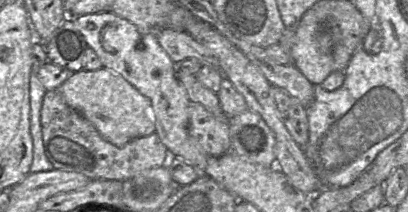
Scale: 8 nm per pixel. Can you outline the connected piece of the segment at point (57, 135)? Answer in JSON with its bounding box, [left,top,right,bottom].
[40,90,171,181]

